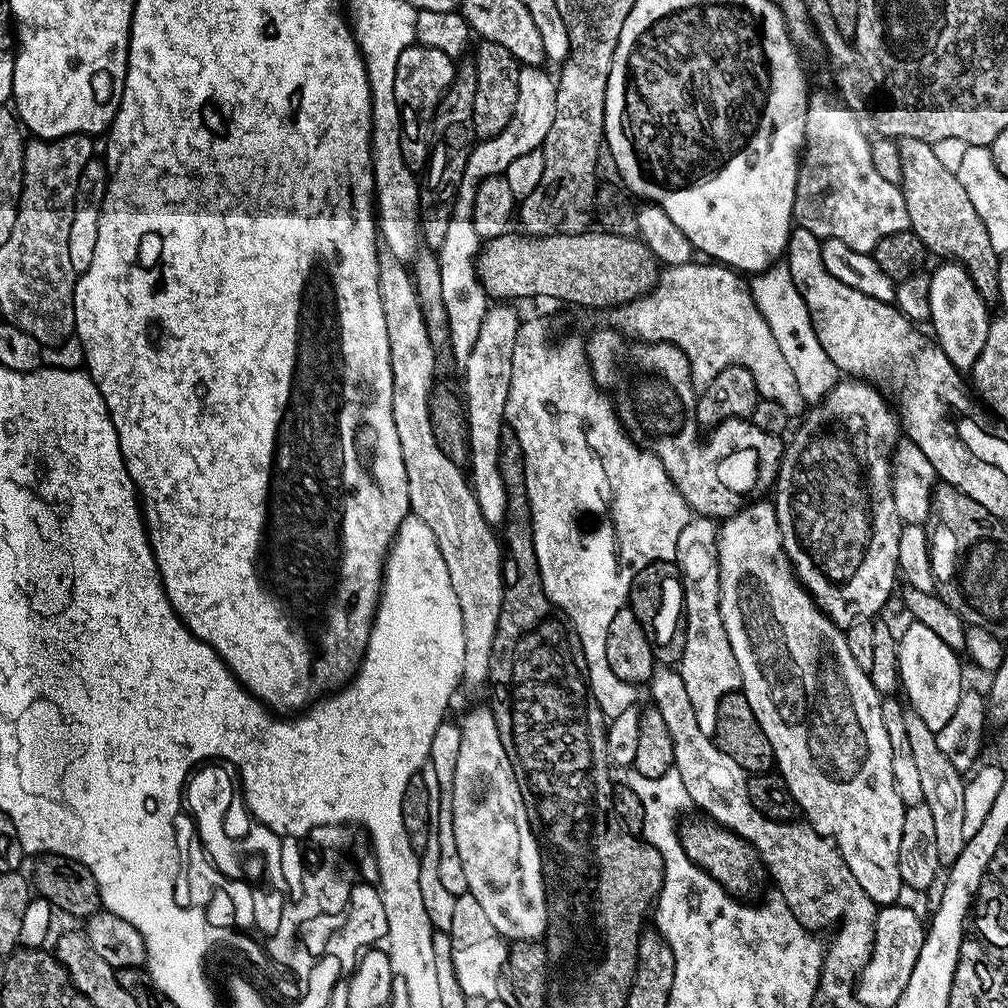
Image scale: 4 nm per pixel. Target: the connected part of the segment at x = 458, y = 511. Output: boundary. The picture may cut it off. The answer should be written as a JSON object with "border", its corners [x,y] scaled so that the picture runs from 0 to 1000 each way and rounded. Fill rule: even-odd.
{"border":[[[381,248],[377,250],[375,260],[375,288],[379,296],[379,313],[383,314],[383,335],[387,335],[387,367],[389,368],[389,410],[391,411],[391,427],[395,427],[395,442],[399,442],[399,458],[403,458],[403,478],[405,479],[405,502],[408,511],[414,512],[427,526],[431,526],[431,534],[435,538],[435,546],[438,546],[438,558],[442,558],[442,565],[446,565],[446,581],[450,581],[450,589],[454,593],[454,601],[458,605],[458,625],[462,633],[462,657],[458,661],[459,682],[476,683],[485,678],[486,649],[490,629],[496,612],[496,598],[500,592],[500,568],[498,566],[498,540],[490,529],[489,521],[478,514],[474,506],[472,491],[463,471],[458,469],[457,461],[446,458],[442,450],[438,450],[431,437],[427,423],[427,393],[433,373],[433,353],[435,346],[428,341],[423,319],[420,317],[419,305],[412,290],[410,275],[403,269],[402,263]]]}

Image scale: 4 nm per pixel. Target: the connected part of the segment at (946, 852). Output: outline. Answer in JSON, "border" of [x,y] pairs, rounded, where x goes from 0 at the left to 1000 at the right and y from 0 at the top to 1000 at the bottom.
{"border":[[[904,704],[898,705],[899,728],[903,735],[903,746],[907,748],[907,760],[915,775],[915,788],[919,800],[923,800],[923,809],[927,812],[927,823],[931,834],[931,851],[934,858],[943,859],[951,851],[958,836],[958,826],[954,823],[954,811],[958,808],[956,795],[957,771],[943,758],[942,752],[935,748],[931,741],[929,726],[911,712]]]}

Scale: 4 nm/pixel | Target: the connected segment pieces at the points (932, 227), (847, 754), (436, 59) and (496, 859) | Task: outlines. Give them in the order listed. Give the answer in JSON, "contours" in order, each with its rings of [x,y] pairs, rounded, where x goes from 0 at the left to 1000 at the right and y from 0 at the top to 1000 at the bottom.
{"contours":[[[[894,136],[892,156],[896,158],[893,188],[899,200],[902,227],[914,236],[924,253],[947,258],[963,274],[977,302],[987,303],[990,292],[992,253],[985,247],[980,227],[955,188],[948,173],[932,163],[924,143],[915,138]]],[[[758,496],[730,508],[719,520],[712,524],[710,537],[710,557],[714,563],[714,612],[718,618],[720,629],[724,633],[724,643],[728,645],[728,653],[734,662],[734,683],[738,688],[740,696],[744,696],[744,704],[748,704],[748,712],[752,712],[752,720],[760,724],[760,732],[764,732],[766,752],[773,769],[778,771],[780,780],[784,780],[784,788],[788,788],[791,803],[796,807],[797,813],[806,818],[809,825],[824,831],[839,859],[851,871],[851,879],[863,887],[863,891],[871,899],[885,899],[895,886],[897,876],[891,863],[891,843],[895,835],[895,812],[899,799],[895,792],[891,792],[891,784],[887,784],[887,756],[883,744],[883,731],[879,728],[879,716],[875,716],[874,689],[867,685],[861,669],[847,657],[843,650],[843,641],[838,624],[832,623],[817,606],[810,600],[806,590],[798,584],[794,574],[790,571],[782,552],[778,549],[776,530],[770,513],[770,501]]],[[[414,43],[410,44],[408,48],[399,50],[399,54],[395,54],[395,69],[391,77],[391,97],[395,101],[397,110],[399,157],[410,169],[424,164],[429,118],[435,101],[444,87],[445,76],[450,70],[449,63],[449,57],[438,54],[438,50],[427,50],[427,46],[419,46]]],[[[487,701],[470,703],[458,714],[456,727],[458,740],[454,740],[454,764],[450,768],[450,835],[454,839],[454,851],[458,851],[458,863],[462,863],[464,885],[474,891],[478,904],[486,910],[486,915],[490,915],[490,923],[497,925],[501,933],[535,934],[544,924],[546,889],[542,877],[540,881],[542,853],[529,814],[520,800],[520,787],[516,785],[510,760],[502,748],[502,740],[498,740]]]]}

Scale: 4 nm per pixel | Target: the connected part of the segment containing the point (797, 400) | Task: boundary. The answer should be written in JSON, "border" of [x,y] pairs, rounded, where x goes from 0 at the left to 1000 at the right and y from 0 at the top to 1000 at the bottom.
{"border":[[[685,259],[660,265],[642,294],[606,307],[606,324],[640,340],[666,340],[682,351],[687,381],[692,387],[704,383],[716,367],[736,363],[748,371],[755,394],[772,399],[783,414],[799,408],[788,370],[776,355],[764,323],[756,320],[743,279],[735,271],[713,261]]]}

